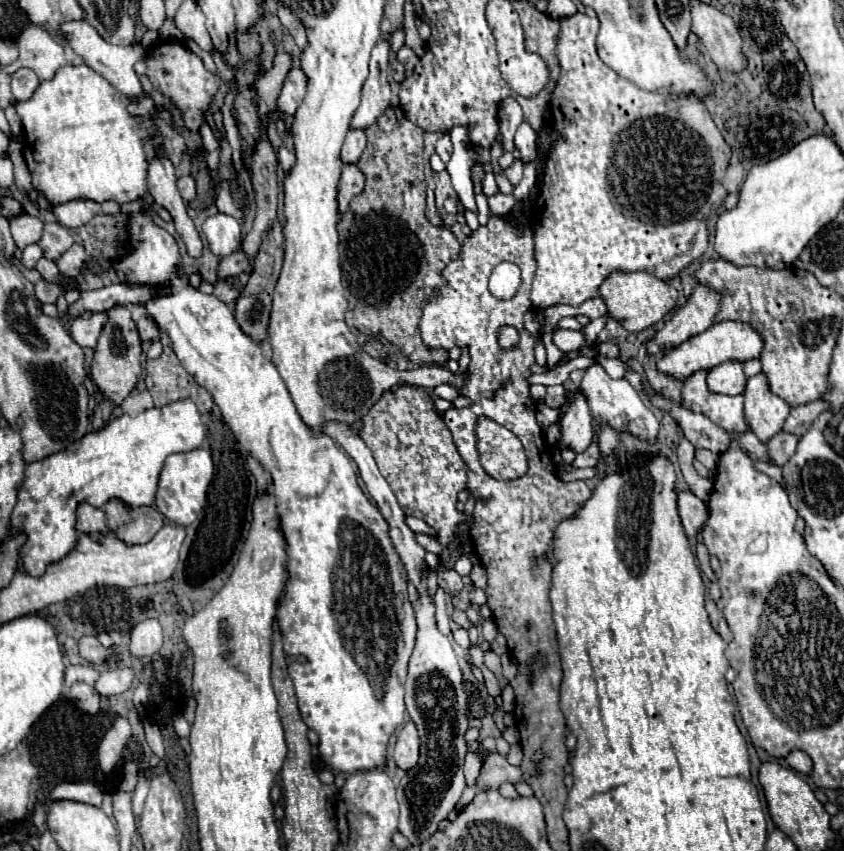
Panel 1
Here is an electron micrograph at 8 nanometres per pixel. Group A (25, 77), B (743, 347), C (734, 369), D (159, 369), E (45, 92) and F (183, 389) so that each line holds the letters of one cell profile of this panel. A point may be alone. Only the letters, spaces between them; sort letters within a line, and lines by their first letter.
A
B
C
D F
E

